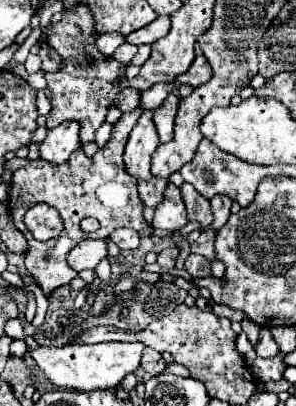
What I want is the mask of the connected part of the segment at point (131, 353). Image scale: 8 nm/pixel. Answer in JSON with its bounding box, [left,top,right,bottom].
[30,342,144,390]

